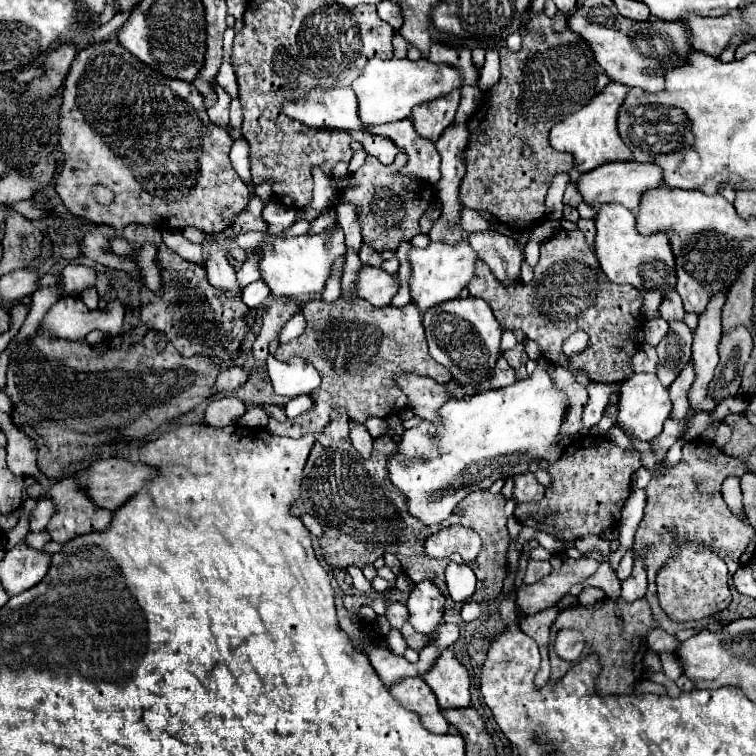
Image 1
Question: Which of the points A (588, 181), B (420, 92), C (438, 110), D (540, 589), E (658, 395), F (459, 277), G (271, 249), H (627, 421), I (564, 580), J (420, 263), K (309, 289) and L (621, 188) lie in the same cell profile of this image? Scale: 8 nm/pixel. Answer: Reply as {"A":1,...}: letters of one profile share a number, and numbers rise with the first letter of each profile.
{"A":1,"B":2,"C":3,"D":4,"E":5,"F":6,"G":7,"H":5,"I":4,"J":6,"K":7,"L":1}

